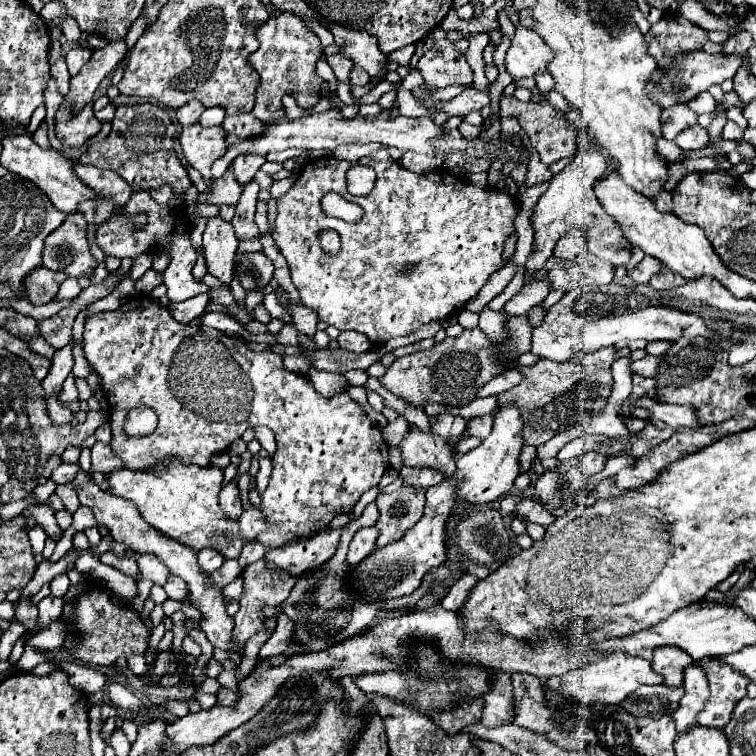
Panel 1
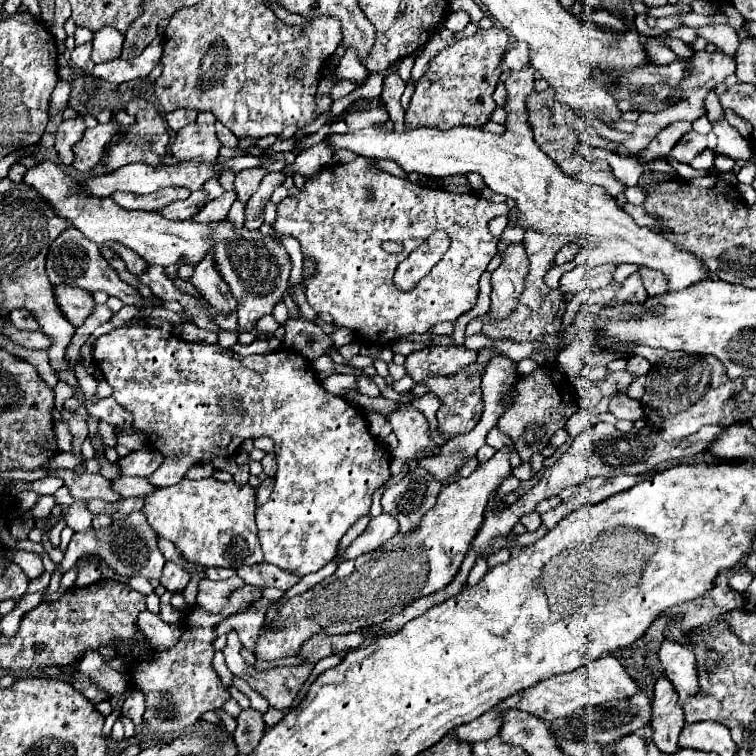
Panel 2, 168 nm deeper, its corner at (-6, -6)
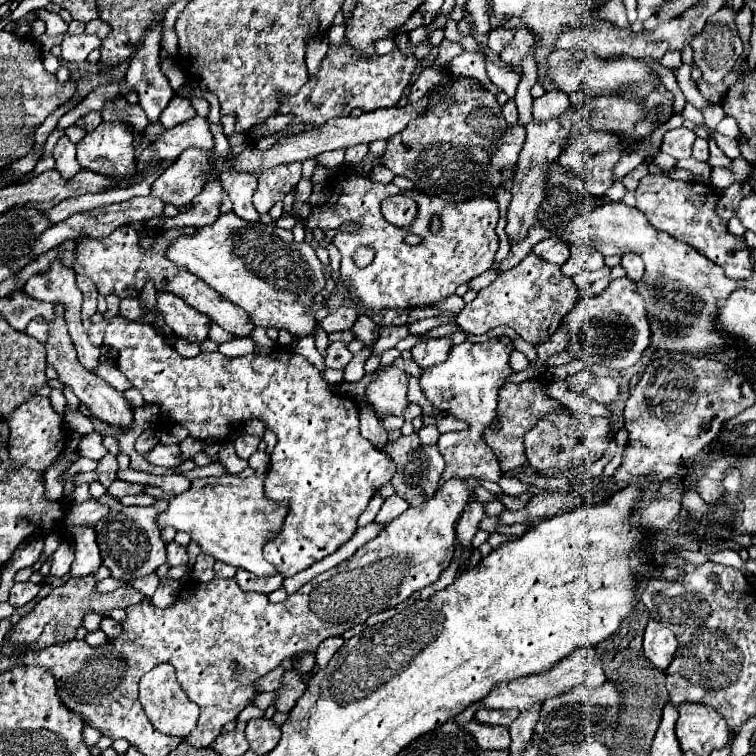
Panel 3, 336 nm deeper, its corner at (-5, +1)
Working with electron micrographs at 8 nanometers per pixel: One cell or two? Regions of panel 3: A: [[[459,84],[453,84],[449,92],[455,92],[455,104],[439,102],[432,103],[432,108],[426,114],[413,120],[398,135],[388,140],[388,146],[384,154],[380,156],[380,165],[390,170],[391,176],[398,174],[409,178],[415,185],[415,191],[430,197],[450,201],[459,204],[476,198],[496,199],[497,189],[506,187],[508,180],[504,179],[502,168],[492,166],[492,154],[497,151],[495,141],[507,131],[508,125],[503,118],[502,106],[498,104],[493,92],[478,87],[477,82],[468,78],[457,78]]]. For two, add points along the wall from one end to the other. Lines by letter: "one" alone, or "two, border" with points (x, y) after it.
A: one

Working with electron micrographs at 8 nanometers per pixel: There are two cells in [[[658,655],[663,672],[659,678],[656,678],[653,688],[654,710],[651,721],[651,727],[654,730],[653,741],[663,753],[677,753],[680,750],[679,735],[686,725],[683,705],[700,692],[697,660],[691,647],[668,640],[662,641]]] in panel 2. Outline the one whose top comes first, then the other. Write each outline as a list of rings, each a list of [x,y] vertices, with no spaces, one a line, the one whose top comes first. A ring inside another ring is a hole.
[[[668,640],[662,641],[658,650],[658,655],[663,673],[672,681],[677,695],[679,695],[678,703],[680,706],[683,706],[686,702],[695,698],[700,692],[699,671],[697,669],[696,657],[691,647],[685,647],[685,645],[679,645],[677,642],[673,643],[673,641]]]
[[[662,672],[659,678],[656,678],[653,688],[653,715],[651,727],[654,730],[653,741],[656,747],[663,753],[677,753],[680,750],[678,746],[679,735],[682,728],[685,727],[685,713],[683,706],[678,703],[679,695],[673,686],[672,681]]]

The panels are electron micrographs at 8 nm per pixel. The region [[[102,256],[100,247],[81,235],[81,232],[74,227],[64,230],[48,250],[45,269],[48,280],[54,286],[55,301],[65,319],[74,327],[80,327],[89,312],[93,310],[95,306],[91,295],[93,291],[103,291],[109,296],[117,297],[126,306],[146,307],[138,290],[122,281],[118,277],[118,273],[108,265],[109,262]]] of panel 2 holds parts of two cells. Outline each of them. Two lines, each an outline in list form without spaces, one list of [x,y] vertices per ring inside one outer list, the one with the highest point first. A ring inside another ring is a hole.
[[[70,227],[55,239],[48,250],[45,262],[48,280],[52,286],[66,284],[69,287],[77,287],[89,292],[103,291],[109,296],[112,295],[122,300],[126,306],[134,305],[137,308],[145,308],[146,305],[138,290],[122,281],[118,273],[102,256],[100,247],[96,243],[85,238],[76,228]]]
[[[66,284],[55,285],[54,294],[60,312],[64,314],[69,323],[77,328],[86,320],[95,306],[91,292],[77,287],[69,287]]]

